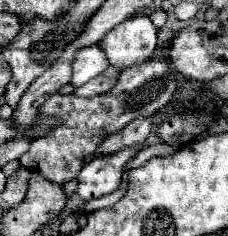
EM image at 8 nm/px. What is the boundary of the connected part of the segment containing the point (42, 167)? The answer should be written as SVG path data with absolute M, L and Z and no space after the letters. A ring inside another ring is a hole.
M153 56L147 64L137 68L127 68L119 74L113 90L93 98L77 98L77 96L61 96L53 94L41 108L39 118L53 118L57 124L47 134L35 138L31 148L21 156L21 166L31 172L43 174L47 180L65 184L77 176L83 168L83 158L95 154L97 146L109 136L119 132L127 122L135 120L141 114L155 114L169 104L177 90L175 70L163 62L163 58Z

